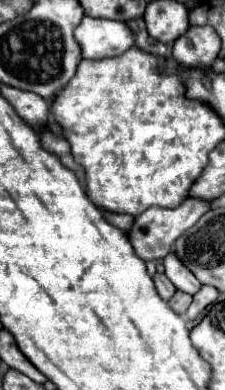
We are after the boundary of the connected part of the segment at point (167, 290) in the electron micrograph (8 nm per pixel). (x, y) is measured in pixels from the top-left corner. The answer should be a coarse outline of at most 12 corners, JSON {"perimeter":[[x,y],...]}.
{"perimeter":[[157,273],[153,277],[159,295],[165,301],[177,291],[167,275]]}

